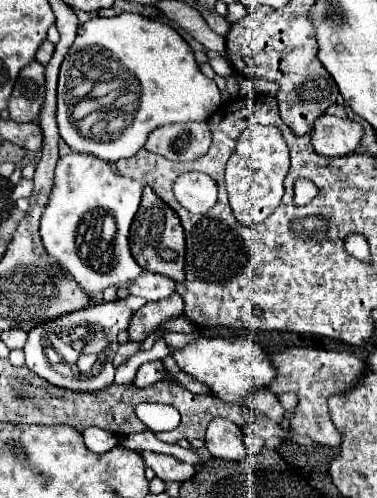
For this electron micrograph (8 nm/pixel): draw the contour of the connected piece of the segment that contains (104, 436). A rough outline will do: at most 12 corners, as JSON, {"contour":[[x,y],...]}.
{"contour":[[102,428],[82,432],[86,448],[104,454],[118,438]]}

